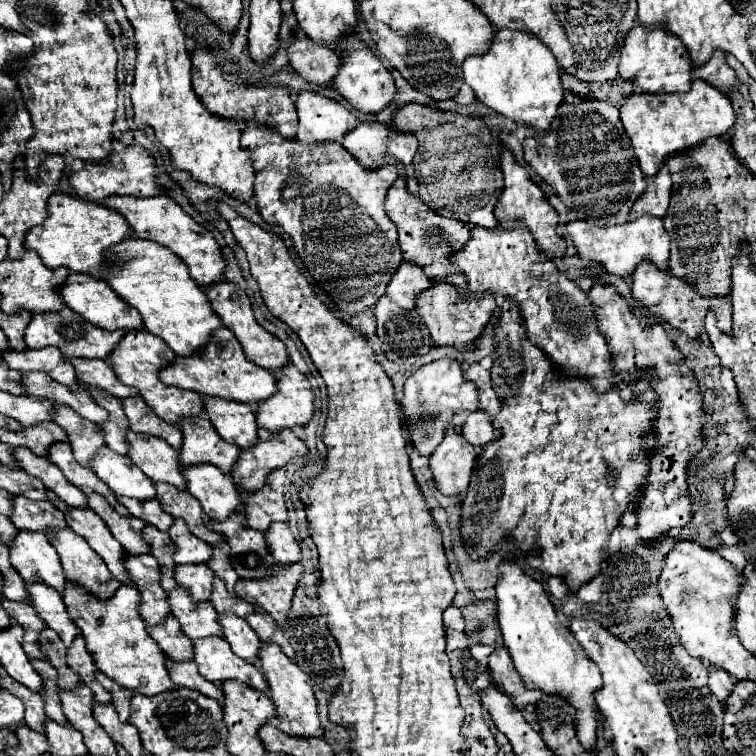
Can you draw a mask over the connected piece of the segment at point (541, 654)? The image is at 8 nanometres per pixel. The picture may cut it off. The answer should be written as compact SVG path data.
M503 560L499 564L499 580L495 590L497 622L505 640L505 648L509 650L525 686L539 688L549 694L563 694L567 700L571 700L577 708L577 738L583 746L587 746L587 750L591 750L597 742L597 706L593 692L601 686L599 668L591 658L587 658L569 628L561 626L543 586L537 580L529 578L515 560Z

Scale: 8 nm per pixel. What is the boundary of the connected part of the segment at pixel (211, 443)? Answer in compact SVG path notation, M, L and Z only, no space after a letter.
M191 418L191 422L183 422L183 446L181 446L181 462L183 466L195 464L213 464L225 474L233 470L239 458L239 448L223 442L209 418Z

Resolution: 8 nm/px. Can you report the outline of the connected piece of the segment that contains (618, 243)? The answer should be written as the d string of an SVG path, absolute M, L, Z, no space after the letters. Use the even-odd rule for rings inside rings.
M645 214L633 222L617 226L595 226L589 220L573 220L567 222L567 232L573 238L573 244L581 258L595 260L603 264L607 272L617 276L629 276L641 260L651 260L659 268L667 268L669 262L669 234L665 232L661 218Z

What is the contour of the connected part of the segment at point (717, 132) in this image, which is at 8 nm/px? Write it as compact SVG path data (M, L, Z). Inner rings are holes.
M693 80L691 90L685 94L629 94L621 98L619 112L645 176L655 174L669 154L691 148L709 136L723 138L735 124L731 100L703 80Z

